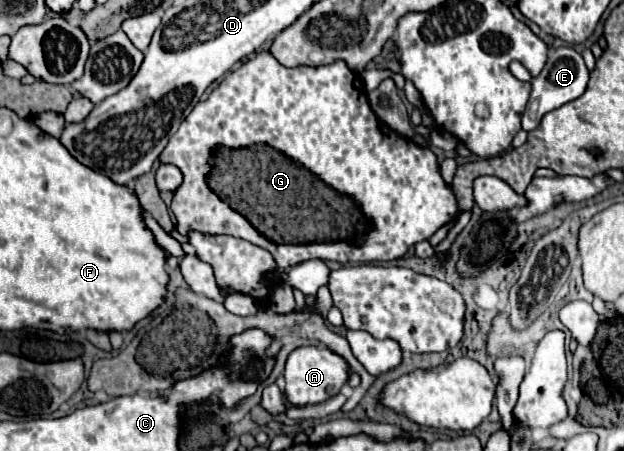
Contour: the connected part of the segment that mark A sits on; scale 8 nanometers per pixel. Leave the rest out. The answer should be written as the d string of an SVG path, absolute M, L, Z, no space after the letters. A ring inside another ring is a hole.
M299 347L289 355L285 365L285 397L297 407L323 403L335 397L347 381L349 363L329 347Z

